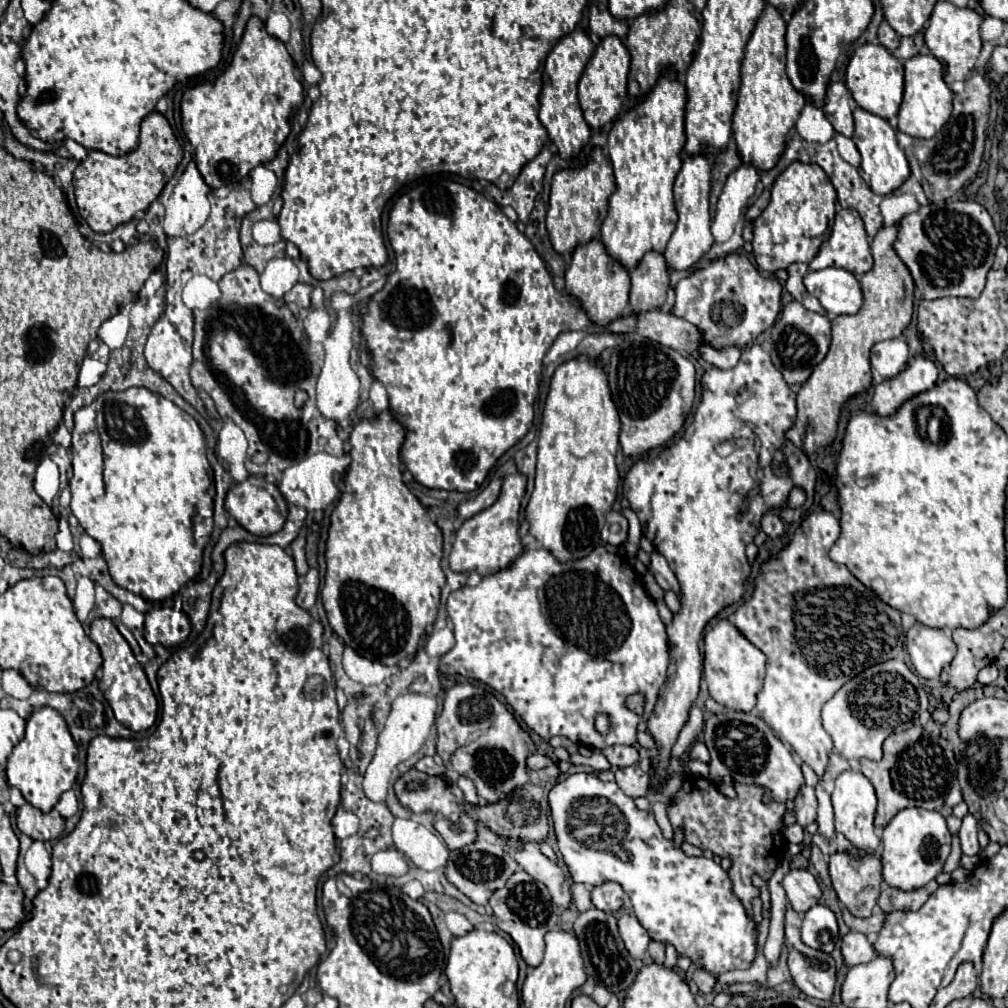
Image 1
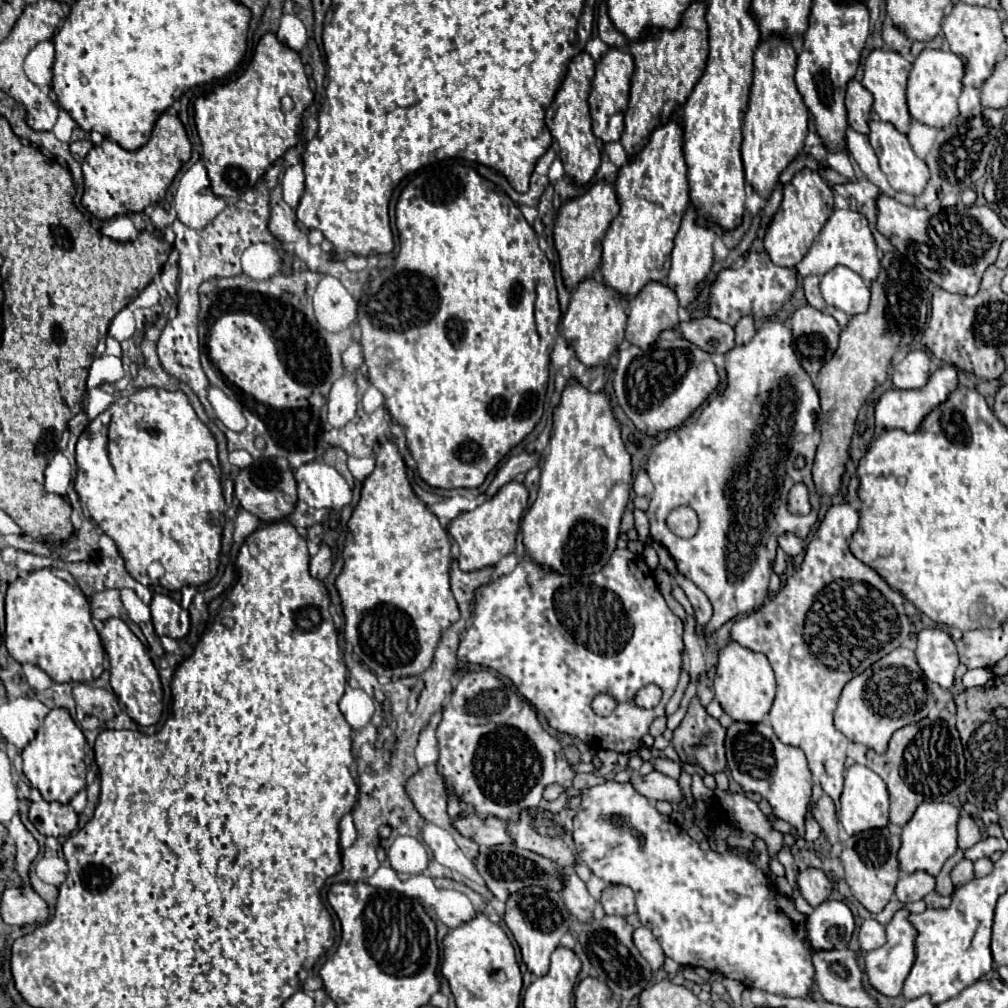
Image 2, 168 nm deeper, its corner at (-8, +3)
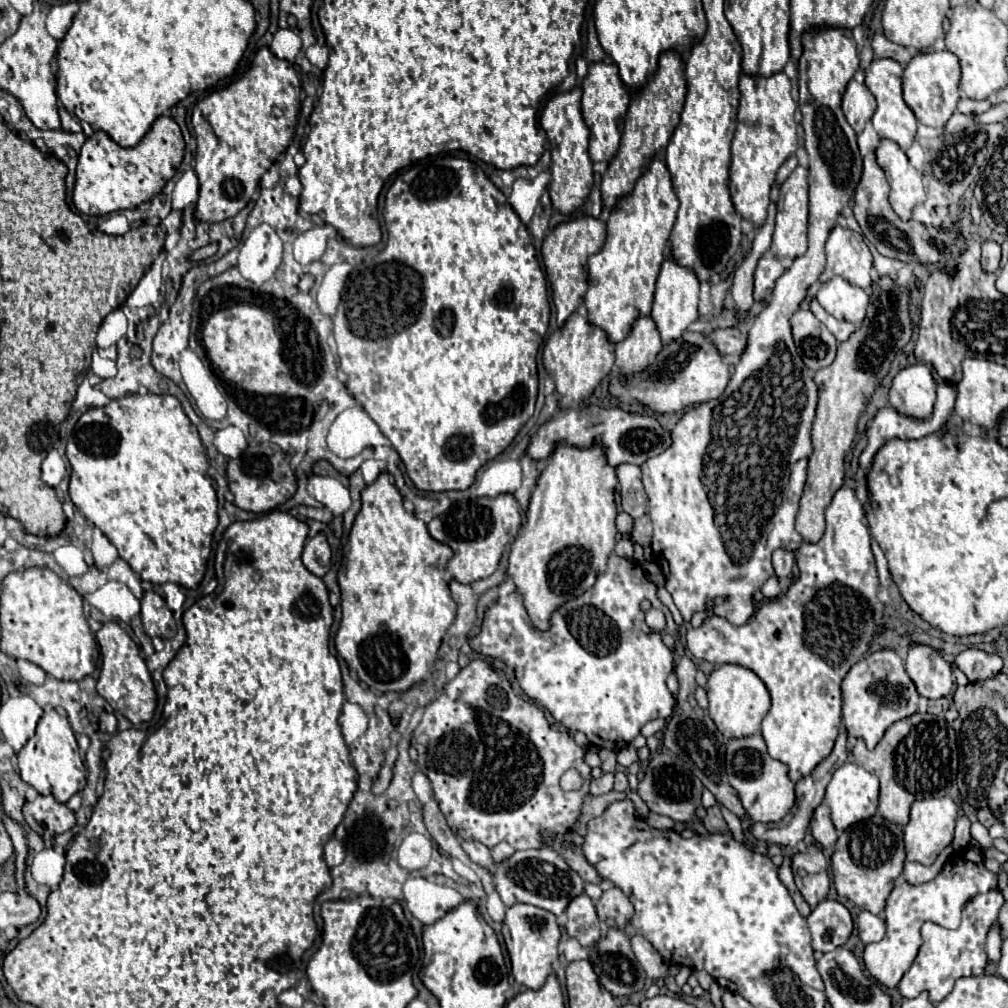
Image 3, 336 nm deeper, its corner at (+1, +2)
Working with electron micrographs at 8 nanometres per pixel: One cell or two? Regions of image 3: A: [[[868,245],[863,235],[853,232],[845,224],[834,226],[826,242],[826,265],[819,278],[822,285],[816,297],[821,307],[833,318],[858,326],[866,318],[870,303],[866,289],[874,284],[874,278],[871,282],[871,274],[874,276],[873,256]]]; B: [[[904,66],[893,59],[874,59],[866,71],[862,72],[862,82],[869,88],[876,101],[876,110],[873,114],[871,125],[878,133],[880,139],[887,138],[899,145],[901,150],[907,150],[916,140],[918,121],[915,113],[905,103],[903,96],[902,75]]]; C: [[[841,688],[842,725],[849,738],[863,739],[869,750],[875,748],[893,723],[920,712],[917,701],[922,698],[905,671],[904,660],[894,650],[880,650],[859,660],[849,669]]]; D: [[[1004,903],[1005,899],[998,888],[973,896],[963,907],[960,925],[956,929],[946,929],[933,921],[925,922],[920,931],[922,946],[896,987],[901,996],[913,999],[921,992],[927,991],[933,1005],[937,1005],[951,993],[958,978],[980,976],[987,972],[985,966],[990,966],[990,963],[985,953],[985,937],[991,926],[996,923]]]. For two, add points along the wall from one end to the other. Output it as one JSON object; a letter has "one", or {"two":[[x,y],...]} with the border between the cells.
{"A":{"two":[[821,283],[835,275],[839,275],[851,284],[865,289]]},"B":"one","C":"one","D":"one"}

